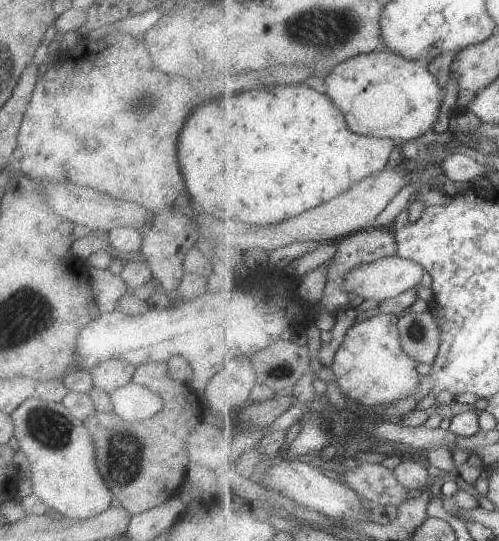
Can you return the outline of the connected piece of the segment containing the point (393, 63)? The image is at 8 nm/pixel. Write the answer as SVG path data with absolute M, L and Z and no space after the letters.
M372 51L338 64L326 77L326 94L340 107L354 133L375 139L415 142L434 129L445 91L426 64L389 52Z

